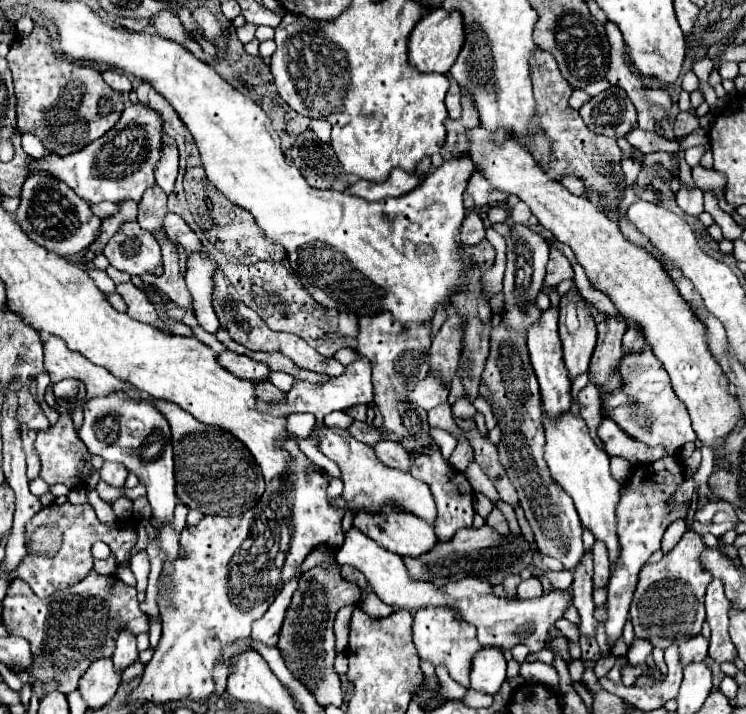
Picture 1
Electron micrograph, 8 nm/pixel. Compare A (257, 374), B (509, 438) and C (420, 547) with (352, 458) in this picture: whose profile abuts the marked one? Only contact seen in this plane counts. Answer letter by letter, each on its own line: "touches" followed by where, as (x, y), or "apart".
A: apart
B: apart
C: touches (398, 511)

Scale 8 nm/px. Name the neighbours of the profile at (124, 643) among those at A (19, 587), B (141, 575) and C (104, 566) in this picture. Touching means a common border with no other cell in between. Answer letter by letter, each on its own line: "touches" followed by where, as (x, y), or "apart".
A: touches (118, 636)
B: apart
C: apart

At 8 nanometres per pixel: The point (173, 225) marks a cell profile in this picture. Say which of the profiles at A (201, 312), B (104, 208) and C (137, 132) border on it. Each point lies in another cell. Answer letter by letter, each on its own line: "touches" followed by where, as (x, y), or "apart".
A: touches (195, 253)
B: apart
C: apart

